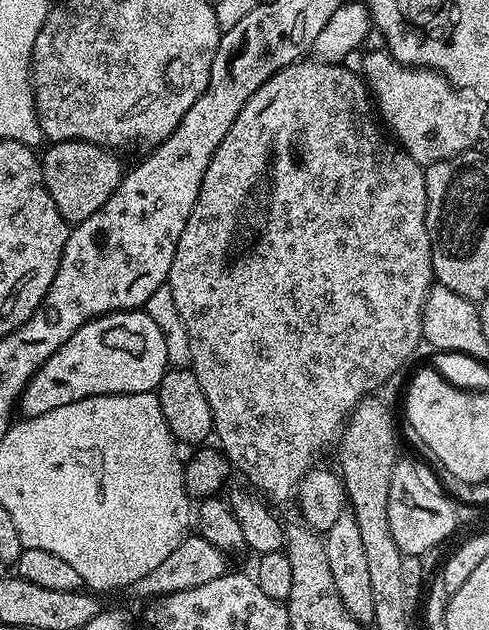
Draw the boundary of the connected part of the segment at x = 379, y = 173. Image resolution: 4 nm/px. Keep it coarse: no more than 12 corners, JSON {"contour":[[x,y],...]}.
{"contour":[[274,74],[166,288],[273,506],[422,345],[425,166]]}

